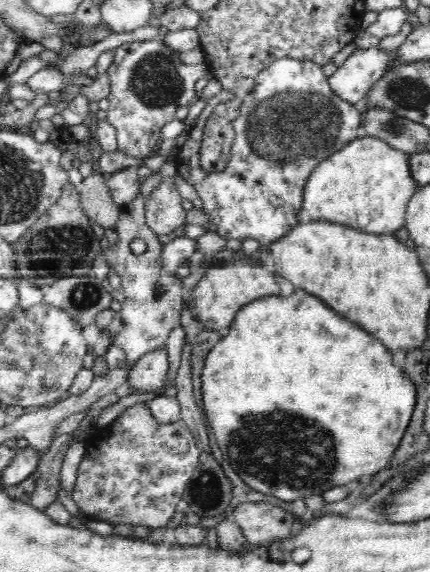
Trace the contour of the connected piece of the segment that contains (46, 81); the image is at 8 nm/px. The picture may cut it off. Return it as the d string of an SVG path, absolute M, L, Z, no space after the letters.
M55 65L37 71L25 85L29 86L36 95L37 93L66 90L67 87L73 85L91 87L93 83L94 79L85 74L79 75L79 77L65 76Z

